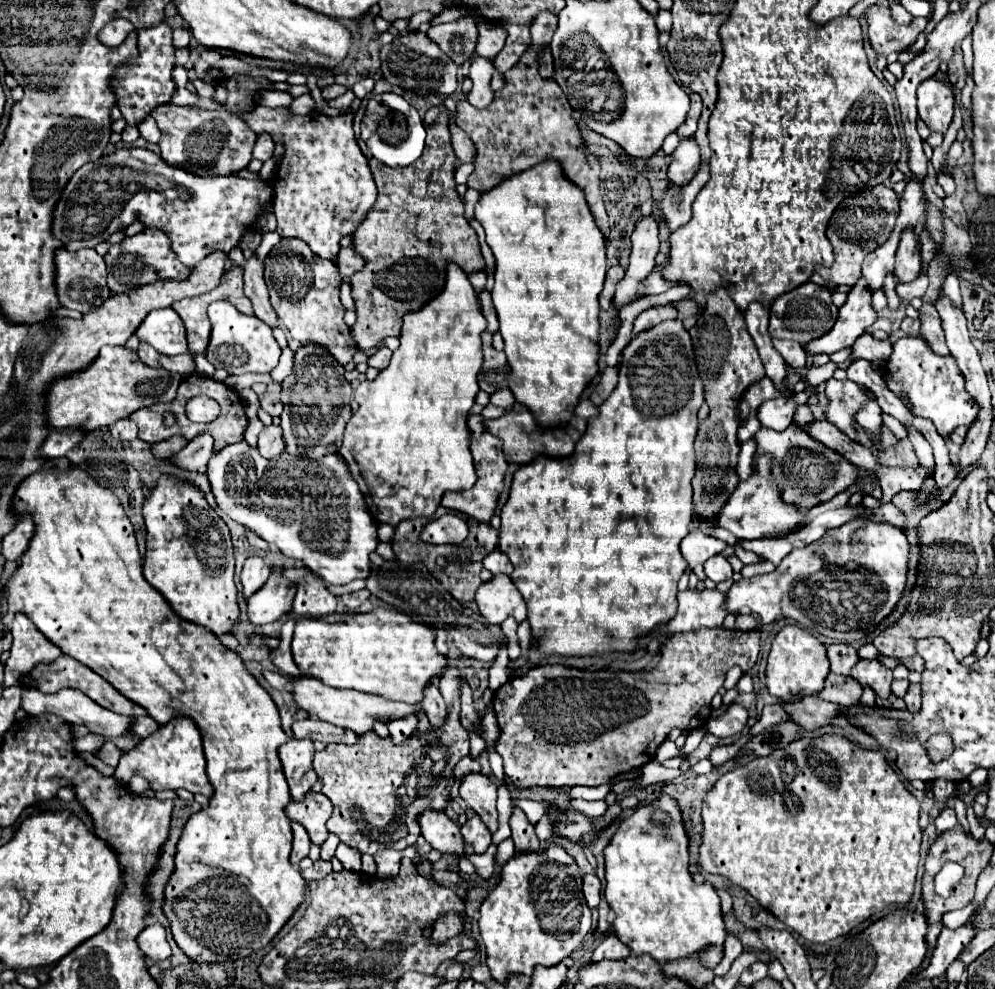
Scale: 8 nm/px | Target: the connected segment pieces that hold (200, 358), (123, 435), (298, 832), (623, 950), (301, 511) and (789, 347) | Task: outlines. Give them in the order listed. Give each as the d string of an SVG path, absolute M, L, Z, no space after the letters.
M193 355L193 361L195 361L195 371L197 373L203 373L205 377L213 377L213 365L205 359L205 355Z
M123 419L123 421L117 421L115 425L109 427L111 435L119 441L131 441L131 439L137 439L137 425L131 421L131 419Z
M291 823L291 829L293 829L293 851L291 851L291 865L299 865L299 861L303 857L309 855L309 835L305 831L303 825L299 823Z
M613 933L603 939L603 943L593 951L593 961L603 961L603 959L625 959L631 955L631 949L623 945Z
M243 441L237 445L227 445L219 453L215 453L207 465L207 475L211 481L213 493L217 497L217 503L225 511L225 515L245 525L267 543L277 545L285 557L299 561L295 553L299 553L299 541L303 541L301 563L313 569L325 581L333 585L343 585L357 577L365 579L369 575L369 553L375 551L379 543L377 525L371 513L367 511L363 493L359 491L357 481L351 477L343 457L339 457L337 453L329 453L317 461L307 461L283 451L279 459L267 461L257 447L249 447Z
M773 339L773 347L775 347L775 351L779 351L783 355L785 361L795 363L795 369L805 365L805 353L803 353L803 347L799 343L783 341L783 339Z

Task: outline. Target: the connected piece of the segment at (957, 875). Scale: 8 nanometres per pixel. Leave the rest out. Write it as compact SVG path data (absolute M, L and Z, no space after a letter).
M949 861L941 869L941 873L935 877L935 892L942 897L949 897L951 890L958 884L961 877L963 877L963 867L959 863Z

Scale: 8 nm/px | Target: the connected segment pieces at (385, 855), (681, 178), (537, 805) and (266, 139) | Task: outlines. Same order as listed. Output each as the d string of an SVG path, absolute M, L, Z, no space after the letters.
M414 846L407 847L401 851L395 849L385 849L385 851L383 851L383 849L381 849L381 851L375 855L375 865L377 865L375 877L379 877L379 879L393 879L393 877L397 877L401 859L404 857L417 863L420 856Z
M685 137L671 155L667 177L677 185L685 185L693 179L697 169L699 169L699 145L693 137Z
M514 799L513 804L517 805L527 815L533 826L546 814L546 809L552 806L551 803L546 801L539 802L528 799Z
M261 133L261 135L257 137L255 149L253 149L253 157L259 159L259 161L267 161L267 159L273 157L273 149L275 149L275 143L273 143L271 135Z

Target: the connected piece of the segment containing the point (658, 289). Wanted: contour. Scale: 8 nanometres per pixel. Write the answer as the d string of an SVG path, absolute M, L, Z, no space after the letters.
M653 271L645 281L645 291L649 295L659 295L659 293L663 293L663 291L667 291L671 287L679 287L679 285L681 285L681 281L665 281L661 271Z

